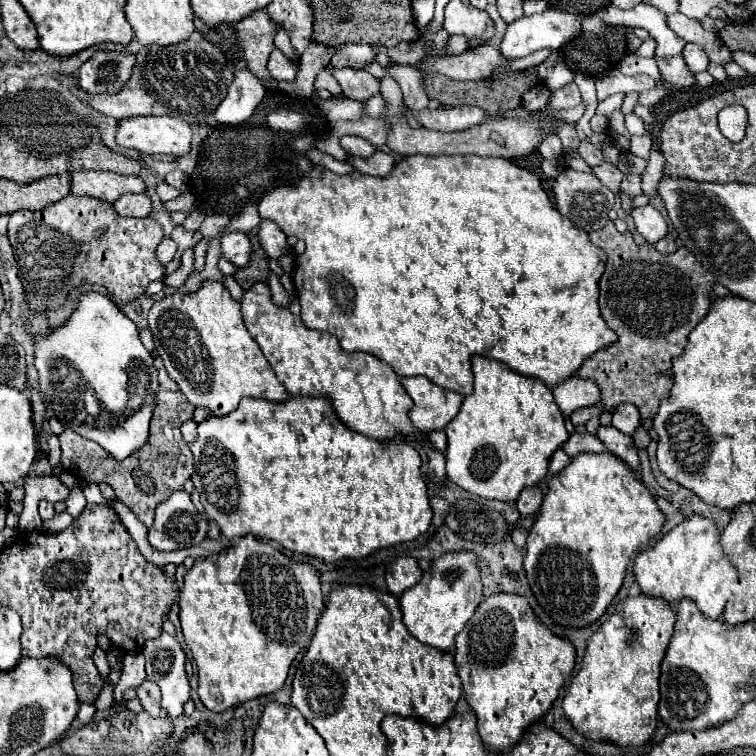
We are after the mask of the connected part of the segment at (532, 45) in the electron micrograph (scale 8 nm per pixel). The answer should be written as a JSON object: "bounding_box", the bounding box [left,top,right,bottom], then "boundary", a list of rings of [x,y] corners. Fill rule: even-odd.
{"bounding_box":[500,7,584,59],"boundary":[[[554,7],[546,9],[544,13],[520,17],[514,23],[508,25],[506,35],[502,39],[502,45],[500,45],[500,53],[506,59],[518,59],[518,57],[526,57],[526,55],[540,51],[540,49],[554,49],[556,51],[580,33],[582,19],[584,19],[584,15],[578,15],[578,13],[572,13],[572,11],[560,11],[560,9],[554,9]]]}

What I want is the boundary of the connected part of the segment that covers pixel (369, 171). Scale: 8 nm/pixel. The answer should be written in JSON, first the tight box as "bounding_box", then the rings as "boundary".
{"bounding_box":[346,151,394,177],"boundary":[[[376,151],[372,157],[368,159],[362,159],[362,157],[352,157],[348,155],[346,161],[354,167],[354,171],[360,171],[364,175],[378,175],[378,177],[384,177],[388,175],[388,171],[392,169],[394,165],[394,157],[384,153],[384,151]]]}

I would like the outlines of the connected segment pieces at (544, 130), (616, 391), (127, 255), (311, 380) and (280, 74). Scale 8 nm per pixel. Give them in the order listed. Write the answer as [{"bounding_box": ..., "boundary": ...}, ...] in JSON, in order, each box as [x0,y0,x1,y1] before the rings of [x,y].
[{"bounding_box":[382,77,582,159],"boundary":[[[384,77],[382,79],[382,97],[390,103],[390,109],[388,109],[388,115],[386,119],[390,121],[392,125],[392,131],[388,135],[388,147],[396,153],[400,153],[402,157],[408,157],[408,155],[480,155],[480,157],[502,157],[502,159],[514,159],[514,157],[526,157],[526,155],[532,155],[540,143],[550,137],[550,135],[556,135],[560,137],[562,145],[564,147],[570,147],[570,149],[578,149],[580,145],[580,139],[576,135],[576,129],[572,123],[564,121],[564,119],[556,119],[550,115],[550,111],[554,109],[570,109],[570,107],[576,107],[582,103],[582,97],[580,97],[580,89],[578,85],[572,81],[560,89],[554,89],[550,93],[550,99],[546,103],[546,107],[542,111],[536,111],[532,117],[526,117],[526,119],[488,119],[472,129],[466,129],[466,131],[452,131],[452,133],[444,133],[444,131],[432,131],[432,129],[412,129],[406,119],[402,117],[404,113],[404,107],[400,103],[400,85],[390,79],[390,77]]]},{"bounding_box":[576,221,716,419],"boundary":[[[608,221],[598,231],[590,231],[590,241],[596,247],[600,247],[608,257],[606,269],[598,283],[598,291],[600,291],[598,305],[600,305],[602,319],[612,331],[616,331],[618,341],[596,351],[592,357],[588,357],[576,371],[576,377],[590,379],[598,385],[600,401],[604,409],[612,411],[620,403],[632,403],[638,407],[640,419],[654,417],[658,411],[660,399],[668,395],[670,385],[672,385],[672,381],[666,379],[662,371],[670,369],[670,359],[680,355],[686,345],[686,335],[706,315],[710,307],[712,283],[716,279],[714,275],[704,271],[704,267],[694,259],[694,255],[686,247],[678,247],[678,251],[672,255],[660,255],[658,251],[654,251],[650,243],[636,245],[630,231],[618,233],[614,227],[614,221]]]},{"bounding_box":[8,195,166,311],"boundary":[[[68,195],[58,203],[44,207],[42,211],[16,211],[10,215],[8,239],[14,247],[20,279],[26,289],[28,303],[34,311],[56,309],[66,301],[68,291],[82,283],[104,285],[114,295],[116,303],[132,301],[134,297],[142,295],[152,281],[160,281],[166,273],[156,259],[156,247],[164,239],[162,227],[150,217],[144,219],[120,217],[116,215],[116,211],[112,211],[110,203],[94,197]]]},{"bounding_box":[240,283,418,439],"boundary":[[[254,283],[250,289],[246,289],[240,299],[240,309],[242,309],[246,329],[256,339],[262,353],[270,361],[278,381],[286,387],[286,391],[290,395],[328,395],[332,399],[334,411],[342,423],[346,423],[350,429],[354,429],[362,435],[370,435],[374,439],[392,439],[398,433],[408,435],[408,437],[418,435],[418,431],[414,429],[414,425],[408,419],[412,399],[408,397],[408,393],[404,391],[404,387],[400,383],[400,377],[396,377],[396,373],[392,371],[392,367],[388,363],[382,363],[378,357],[374,357],[370,353],[362,353],[362,351],[346,353],[334,335],[308,329],[300,317],[294,317],[286,307],[276,305],[272,301],[268,283]]]},{"bounding_box":[268,47,300,81],"boundary":[[[274,47],[274,51],[270,53],[268,59],[268,71],[274,75],[274,79],[278,81],[294,81],[298,75],[300,65],[290,61],[278,47]]]}]

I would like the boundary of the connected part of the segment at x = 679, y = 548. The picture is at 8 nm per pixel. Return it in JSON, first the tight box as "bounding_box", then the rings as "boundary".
{"bounding_box":[634,515,738,619],"boundary":[[[692,515],[656,541],[656,545],[638,553],[634,561],[634,575],[642,587],[642,593],[662,597],[670,603],[690,597],[706,617],[718,619],[726,607],[730,585],[738,579],[738,569],[722,551],[720,535],[722,533],[712,519]]]}

